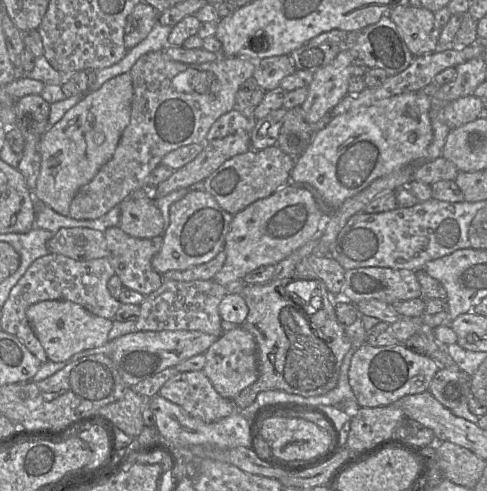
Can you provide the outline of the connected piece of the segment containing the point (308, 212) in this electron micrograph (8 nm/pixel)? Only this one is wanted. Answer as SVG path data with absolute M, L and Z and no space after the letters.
M290 183L285 184L270 196L251 203L246 208L233 215L224 246L226 260L213 280L228 288L229 293L232 286L240 283L248 273L262 266L276 265L310 241L317 230L320 230L322 223L323 214L310 191L305 188L295 187Z

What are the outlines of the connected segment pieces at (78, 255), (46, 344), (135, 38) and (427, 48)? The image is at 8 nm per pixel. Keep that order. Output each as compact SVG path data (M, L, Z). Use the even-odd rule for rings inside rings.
M61 228L46 242L49 253L86 261L108 256L104 232L90 228Z
M47 300L32 304L27 308L26 316L48 361L52 362L63 362L85 349L104 346L113 324L113 319L94 315L69 300Z
M142 1L137 4L127 17L124 29L124 43L129 50L143 41L158 22L159 12Z
M399 4L390 12L389 17L397 25L399 33L413 56L423 56L438 50L441 28L436 24L434 12Z

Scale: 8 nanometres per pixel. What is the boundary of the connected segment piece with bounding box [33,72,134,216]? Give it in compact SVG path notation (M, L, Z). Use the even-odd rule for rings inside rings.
M130 72L106 81L98 90L84 97L42 136L40 175L33 197L55 212L69 216L70 204L77 191L89 183L114 155L124 129L131 118L134 96Z

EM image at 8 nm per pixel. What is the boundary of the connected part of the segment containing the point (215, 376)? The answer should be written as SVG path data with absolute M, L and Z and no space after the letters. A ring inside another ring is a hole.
M244 326L223 332L204 355L206 363L202 371L209 378L215 390L226 399L233 400L243 389L258 379L257 342Z

